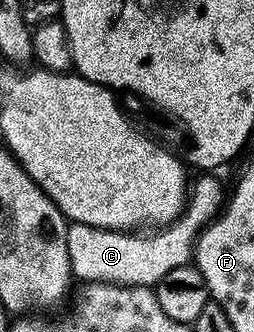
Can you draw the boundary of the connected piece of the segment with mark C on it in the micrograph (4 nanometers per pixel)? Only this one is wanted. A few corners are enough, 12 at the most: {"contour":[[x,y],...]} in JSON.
{"contour":[[204,173],[184,211],[151,233],[72,223],[73,276],[151,287],[189,266],[226,202]]}

